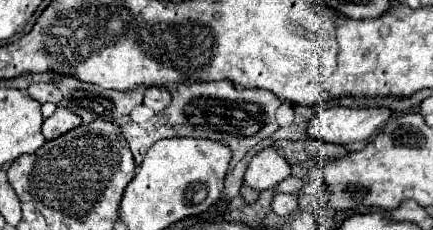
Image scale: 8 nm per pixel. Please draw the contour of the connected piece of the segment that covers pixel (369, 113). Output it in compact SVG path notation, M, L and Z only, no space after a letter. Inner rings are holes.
M317 105L317 113L311 117L307 133L323 143L359 143L377 135L389 117L389 109L377 107L349 109L343 105Z

